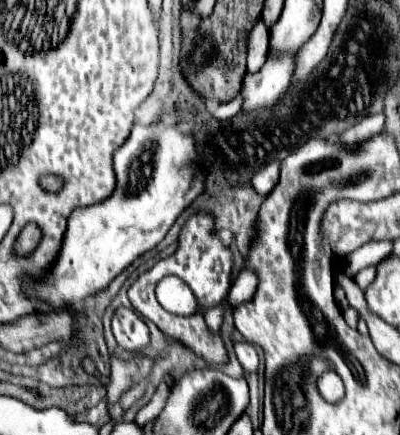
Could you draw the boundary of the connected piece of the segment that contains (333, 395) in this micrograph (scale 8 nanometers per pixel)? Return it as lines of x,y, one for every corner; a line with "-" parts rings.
327,371
317,379
317,391
327,403
337,403
337,401
341,401
345,397
343,381
333,371

